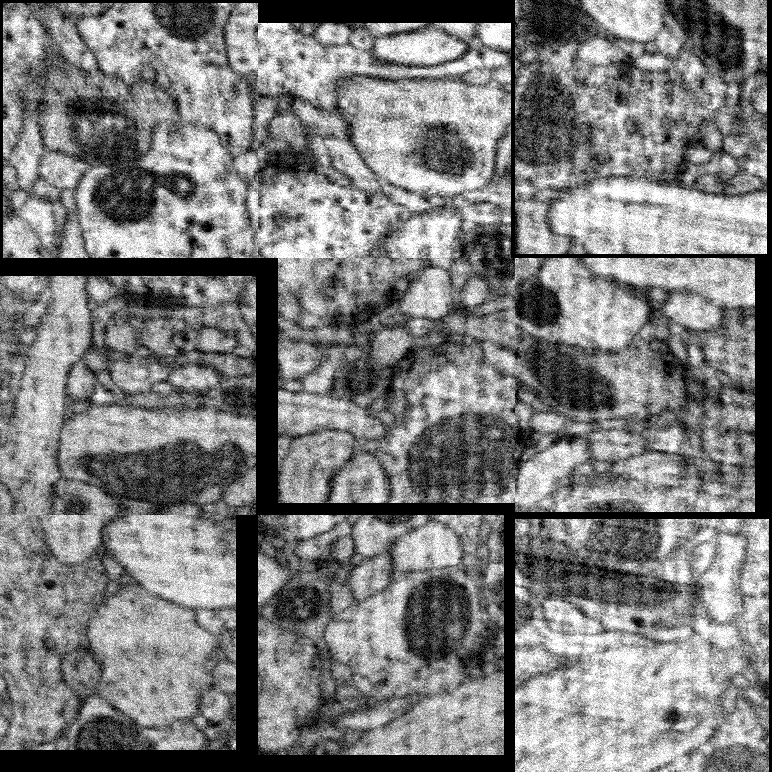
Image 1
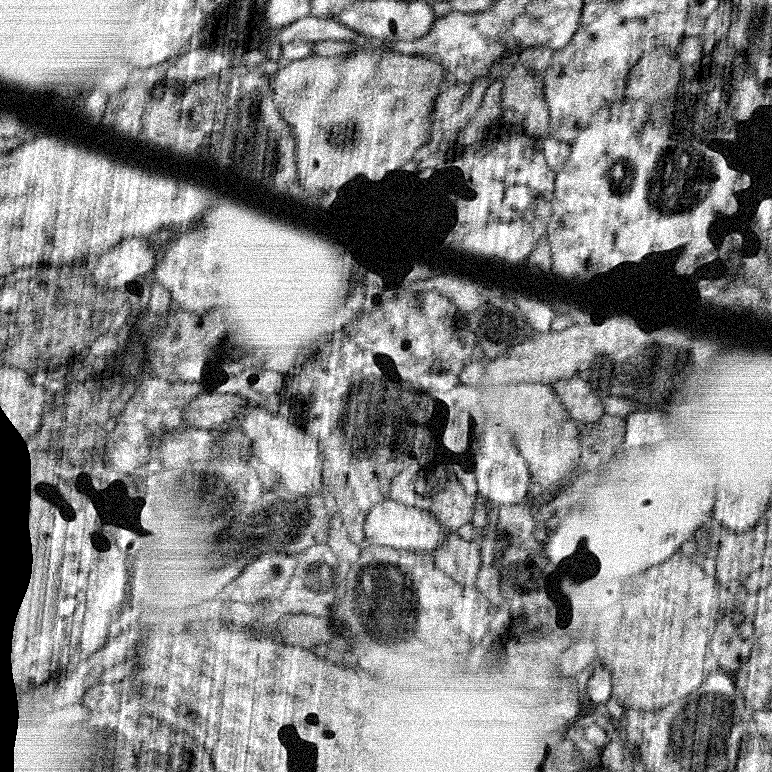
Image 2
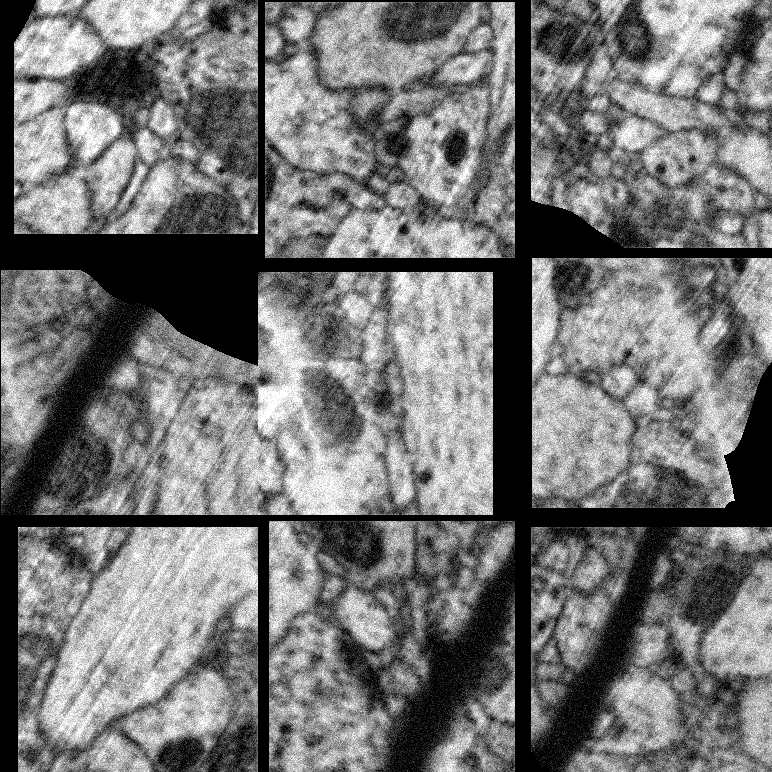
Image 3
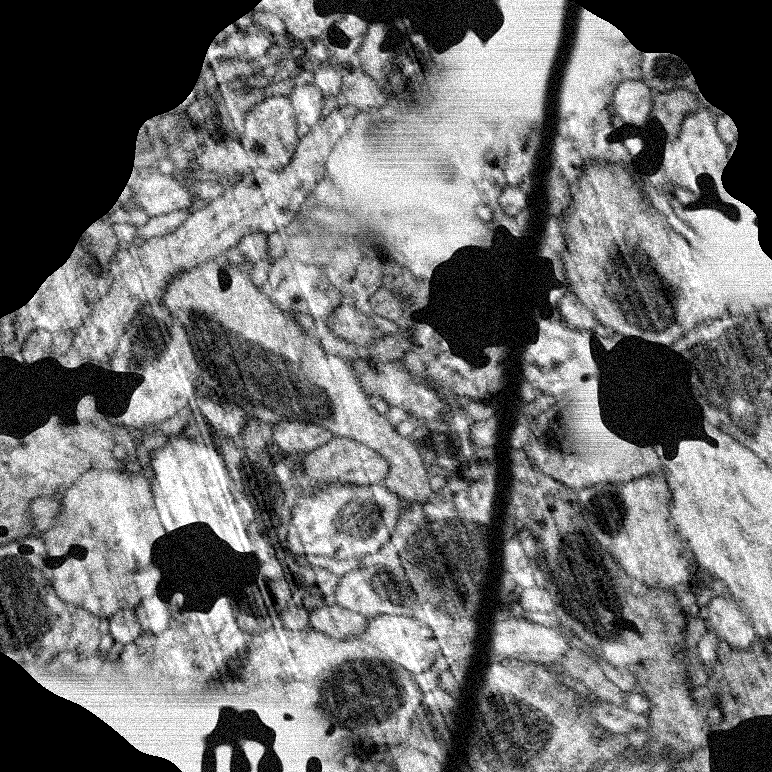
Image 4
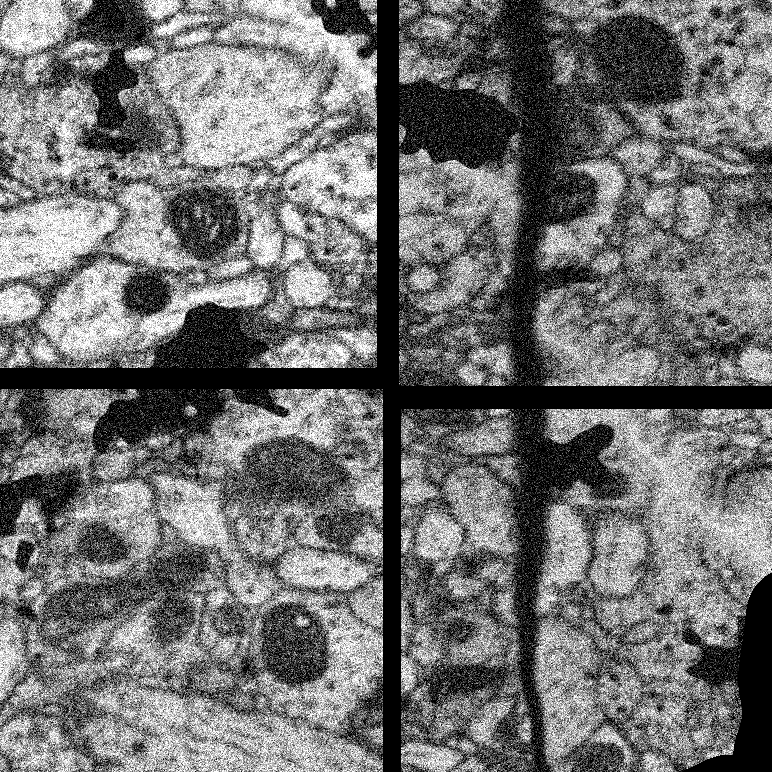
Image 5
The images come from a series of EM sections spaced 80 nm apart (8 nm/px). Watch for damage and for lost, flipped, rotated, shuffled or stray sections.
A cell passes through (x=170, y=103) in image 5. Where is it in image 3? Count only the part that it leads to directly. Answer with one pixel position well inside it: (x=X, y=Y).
(x=420, y=9)

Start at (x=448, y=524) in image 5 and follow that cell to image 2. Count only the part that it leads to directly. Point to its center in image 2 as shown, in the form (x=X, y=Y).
(x=500, y=475)

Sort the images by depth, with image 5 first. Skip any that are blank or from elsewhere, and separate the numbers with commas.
5, 2, 1, 4, 3

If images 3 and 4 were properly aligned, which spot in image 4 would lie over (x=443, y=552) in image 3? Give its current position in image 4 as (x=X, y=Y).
(x=542, y=505)

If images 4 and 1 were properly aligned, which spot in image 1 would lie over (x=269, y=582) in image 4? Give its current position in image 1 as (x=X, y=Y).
(x=304, y=582)

